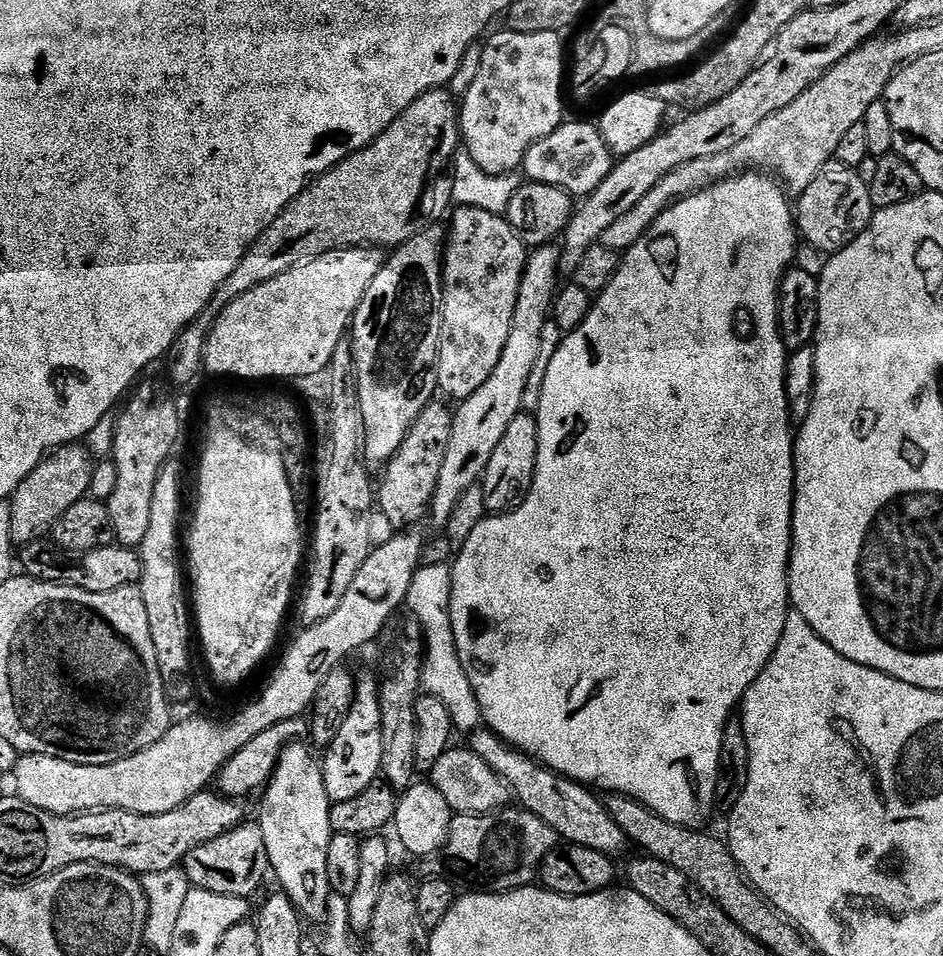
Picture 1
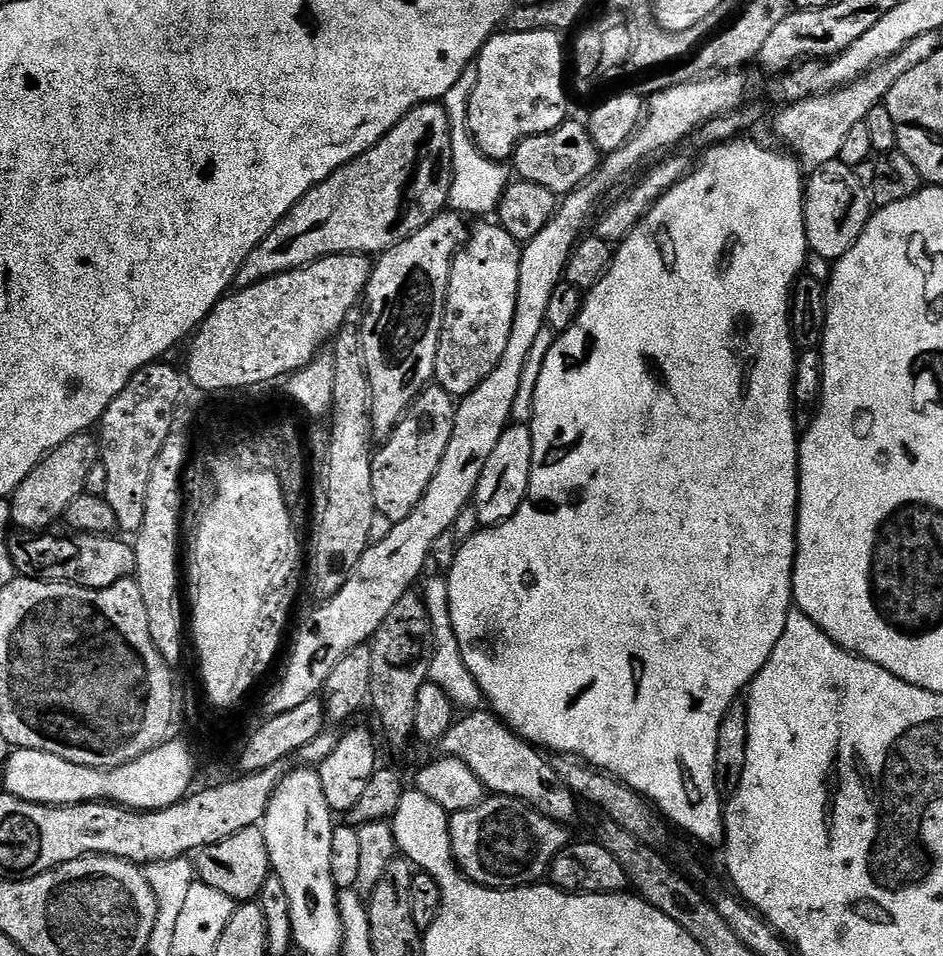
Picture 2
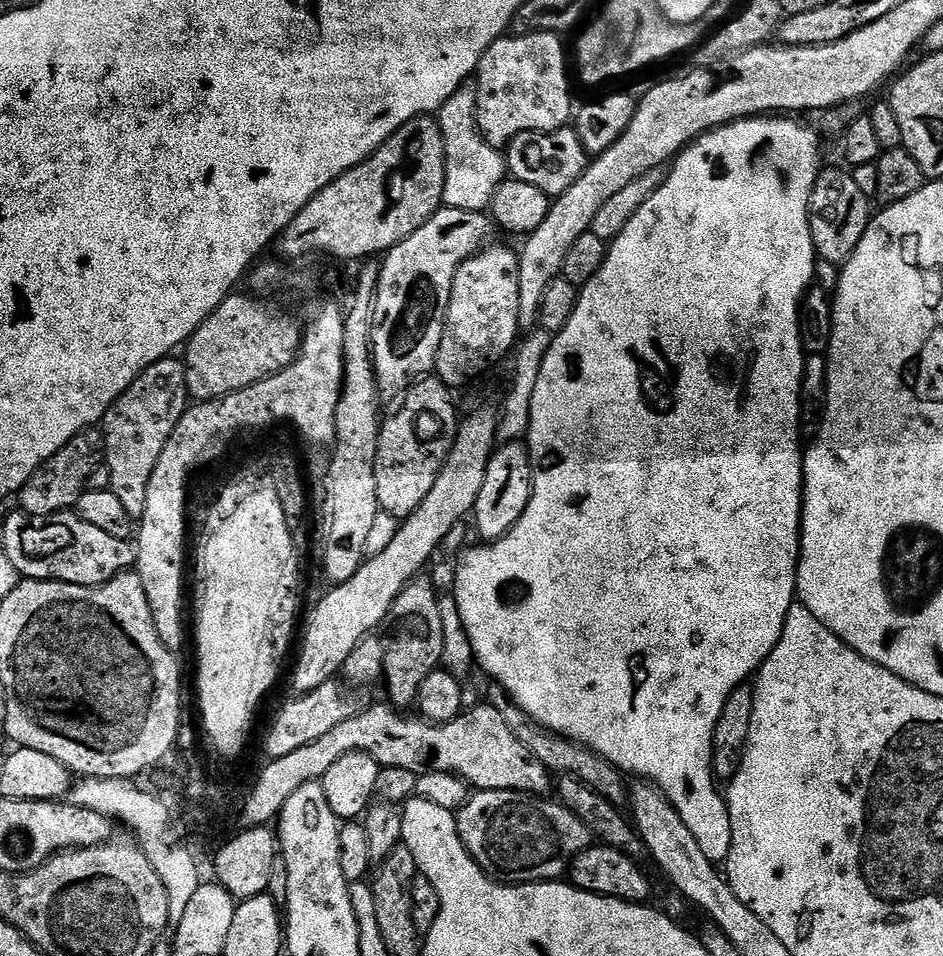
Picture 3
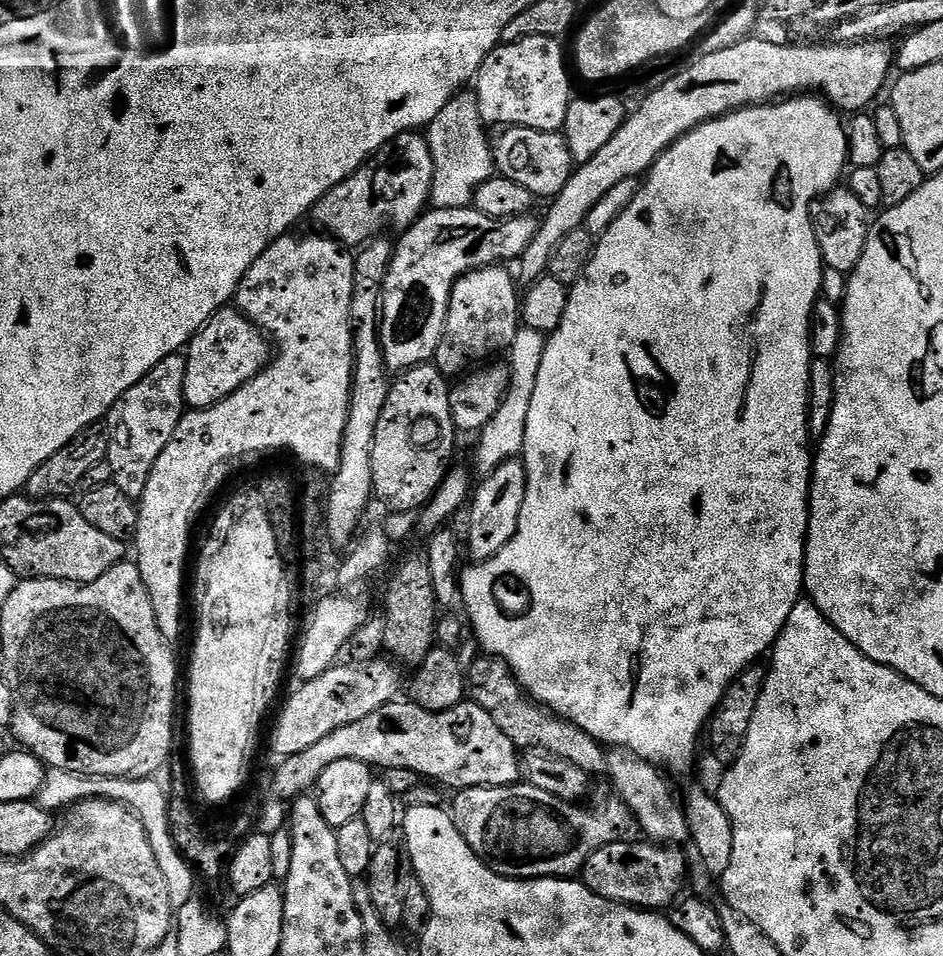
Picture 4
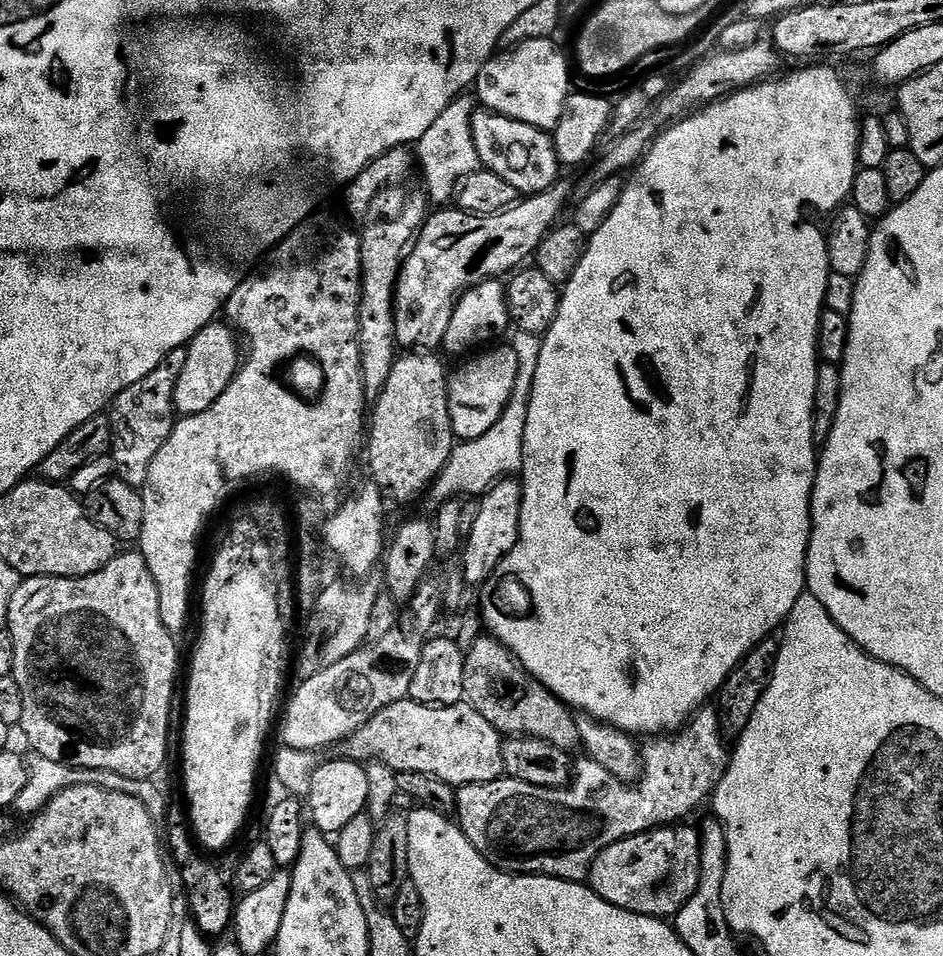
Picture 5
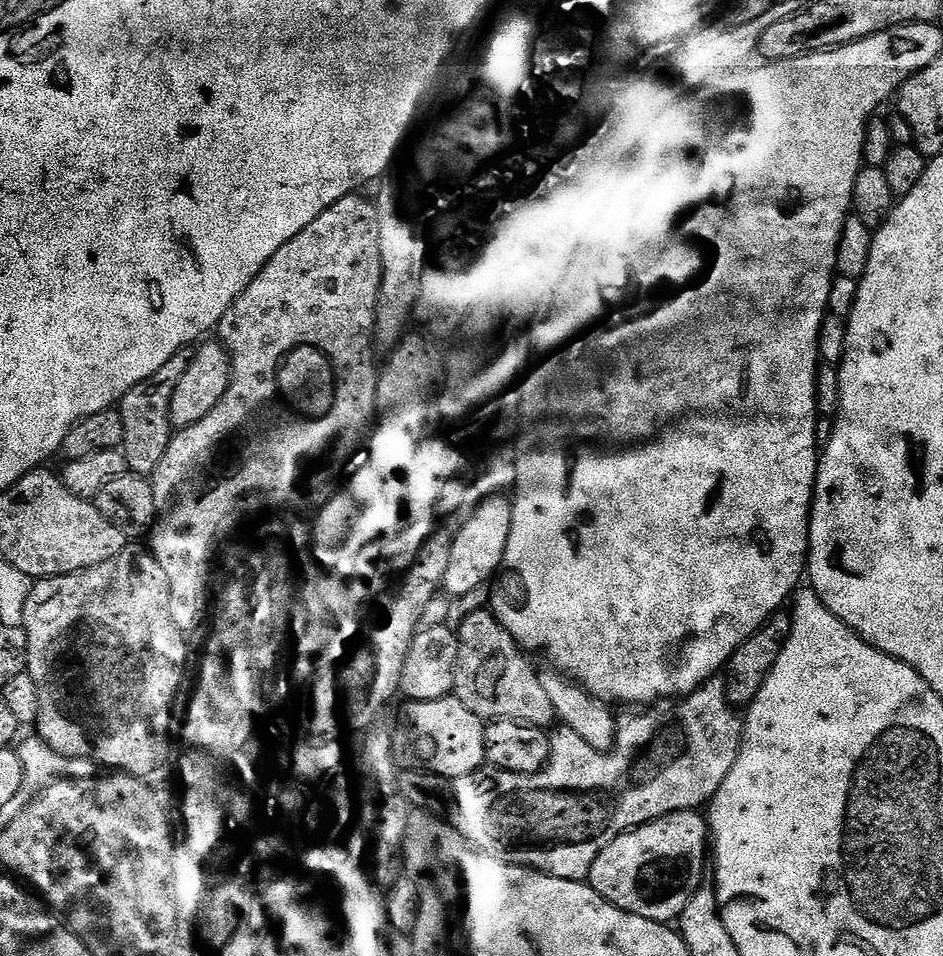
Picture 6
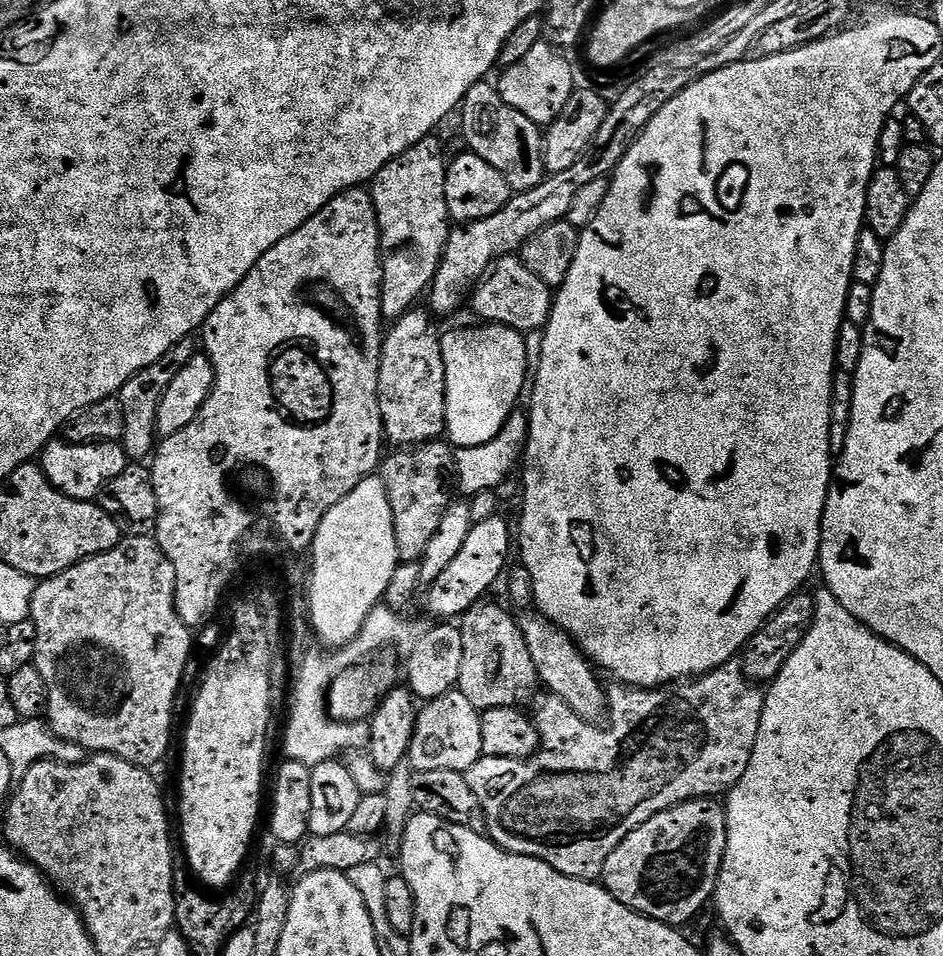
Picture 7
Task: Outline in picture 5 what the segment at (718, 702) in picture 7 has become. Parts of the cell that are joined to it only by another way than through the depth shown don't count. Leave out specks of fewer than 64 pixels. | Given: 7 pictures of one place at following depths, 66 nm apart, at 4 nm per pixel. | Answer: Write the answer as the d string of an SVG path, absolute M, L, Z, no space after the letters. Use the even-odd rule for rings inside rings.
M701 710L697 712L696 715L673 736L664 734L659 738L652 738L647 741L649 744L646 745L645 748L644 746L642 748L643 773L635 786L631 783L619 780L614 774L610 774L609 770L603 769L598 762L589 758L584 758L581 764L579 761L579 763L575 765L572 782L567 788L543 788L542 786L534 786L530 782L522 782L521 780L513 780L511 778L501 778L494 782L486 782L485 784L463 785L456 793L456 807L454 809L455 815L460 815L460 817L458 817L460 829L464 831L464 837L493 864L493 867L501 871L507 871L513 874L543 874L545 876L554 876L562 880L568 880L572 883L583 883L589 877L593 860L596 859L597 854L606 846L610 846L619 840L624 840L628 836L637 836L643 832L651 832L652 829L657 826L675 825L677 822L683 821L680 820L683 816L690 815L703 800L705 803L705 801L711 797L716 787L718 773L721 771L722 766L727 765L730 759L730 752L729 749L724 749L724 740L720 737L720 732L722 733L722 721L719 715L717 715L715 711L708 711L709 710Z

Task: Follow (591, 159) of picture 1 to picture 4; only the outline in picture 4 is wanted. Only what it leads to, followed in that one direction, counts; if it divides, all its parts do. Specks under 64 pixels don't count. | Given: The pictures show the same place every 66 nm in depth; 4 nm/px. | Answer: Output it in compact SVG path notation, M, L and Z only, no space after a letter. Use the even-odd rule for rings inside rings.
M503 127L492 141L492 155L496 169L501 175L518 182L518 186L526 186L533 197L551 198L557 196L570 182L574 171L574 161L565 137L557 132L538 131L530 127Z

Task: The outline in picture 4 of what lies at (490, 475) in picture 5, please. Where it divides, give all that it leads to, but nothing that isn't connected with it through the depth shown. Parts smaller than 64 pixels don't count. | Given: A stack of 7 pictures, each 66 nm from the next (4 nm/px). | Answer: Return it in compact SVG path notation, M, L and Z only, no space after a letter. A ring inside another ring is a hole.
M521 326L514 334L514 342L510 349L512 358L508 360L511 370L507 394L494 418L482 428L477 437L478 444L474 454L474 462L479 475L485 476L494 471L504 461L519 457L524 451L526 442L526 417L530 414L530 398L534 398L534 382L538 382L538 370L542 367L542 354L548 345L545 333Z

